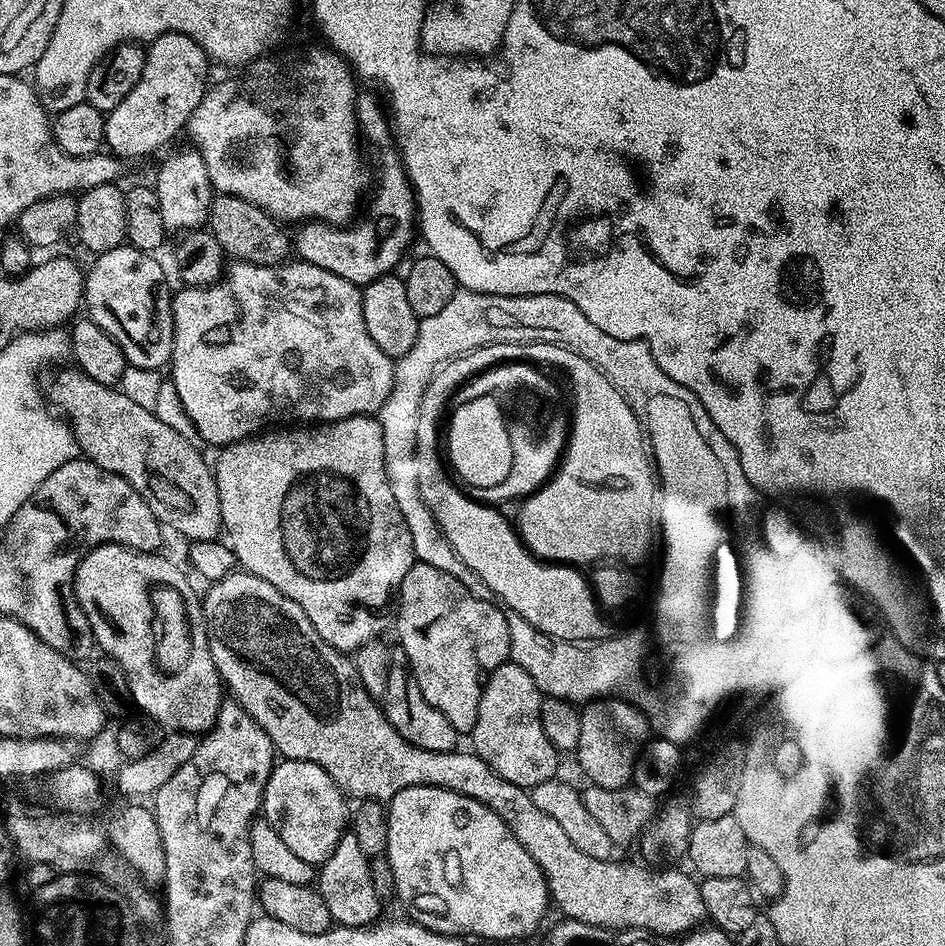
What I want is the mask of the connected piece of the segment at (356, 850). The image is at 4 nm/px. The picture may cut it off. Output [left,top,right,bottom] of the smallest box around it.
[318,834,382,928]

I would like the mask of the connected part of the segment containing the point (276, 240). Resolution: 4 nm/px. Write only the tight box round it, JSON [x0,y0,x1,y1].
[206,194,290,268]

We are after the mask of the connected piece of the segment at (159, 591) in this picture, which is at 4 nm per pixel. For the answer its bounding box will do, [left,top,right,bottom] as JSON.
[70,544,222,734]

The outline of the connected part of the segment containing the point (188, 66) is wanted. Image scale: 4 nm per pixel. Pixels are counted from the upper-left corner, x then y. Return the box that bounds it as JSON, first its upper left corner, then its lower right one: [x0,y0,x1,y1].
[104,32,210,162]

